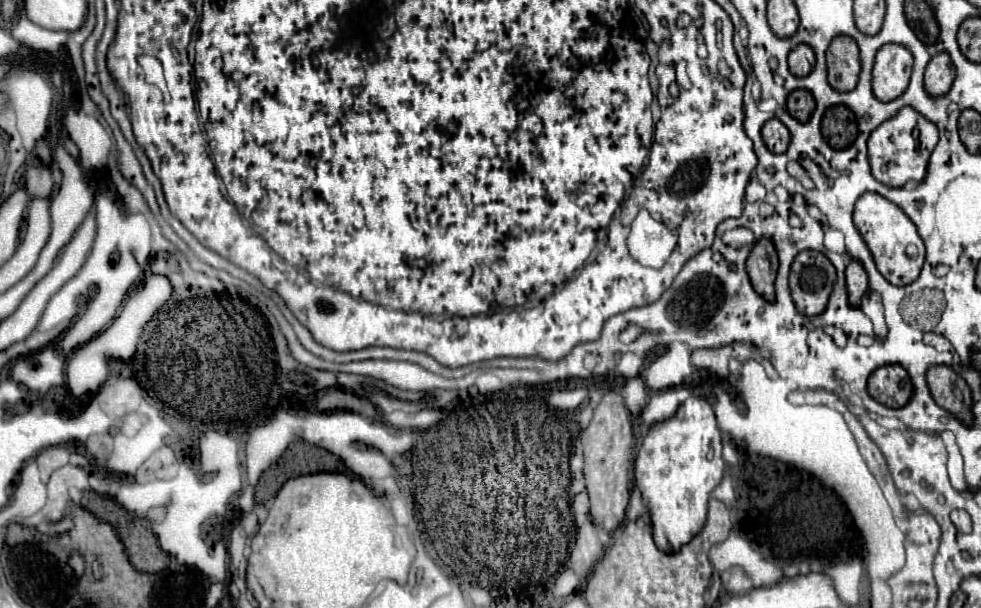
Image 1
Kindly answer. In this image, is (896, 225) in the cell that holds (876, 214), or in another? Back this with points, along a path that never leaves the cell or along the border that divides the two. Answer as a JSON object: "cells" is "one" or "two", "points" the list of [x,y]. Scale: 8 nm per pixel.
{"cells":"one","points":[[886,223]]}

